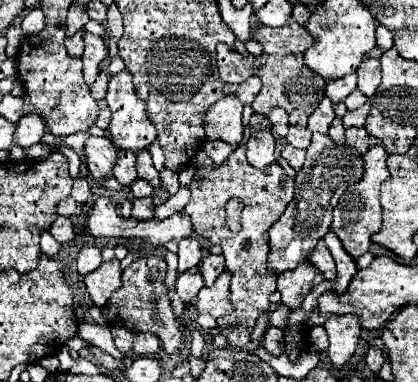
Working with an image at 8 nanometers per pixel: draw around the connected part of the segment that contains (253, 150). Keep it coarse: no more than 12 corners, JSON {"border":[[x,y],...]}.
{"border":[[270,130],[252,132],[248,162],[266,168],[276,160]]}

